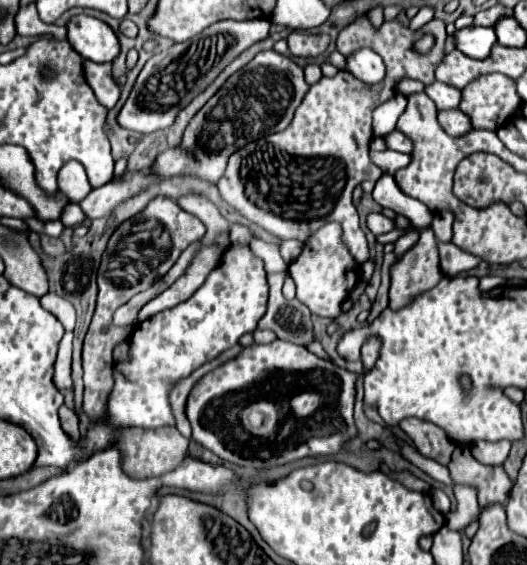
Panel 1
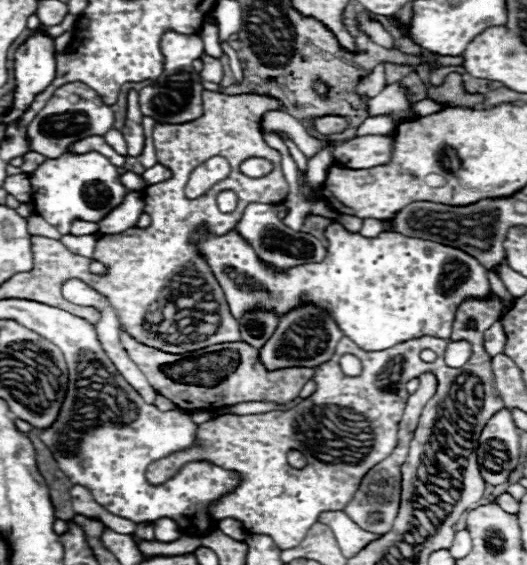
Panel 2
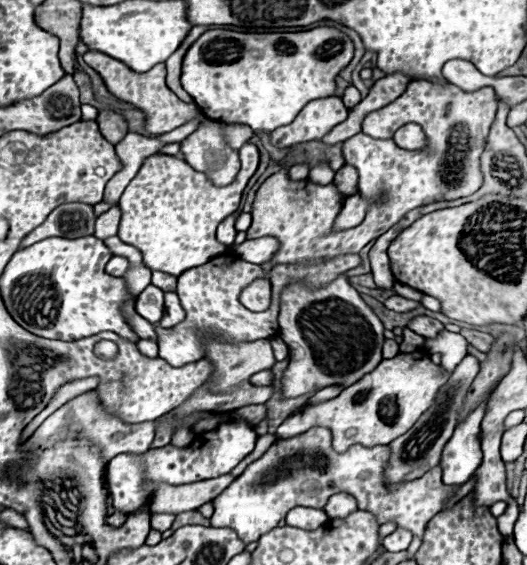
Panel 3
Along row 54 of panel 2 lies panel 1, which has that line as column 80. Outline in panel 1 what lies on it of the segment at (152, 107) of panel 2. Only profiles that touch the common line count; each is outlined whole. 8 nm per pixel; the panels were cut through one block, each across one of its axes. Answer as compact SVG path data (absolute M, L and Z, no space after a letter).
M76 160L64 164L58 172L58 188L70 198L70 202L80 202L92 190L84 168Z

